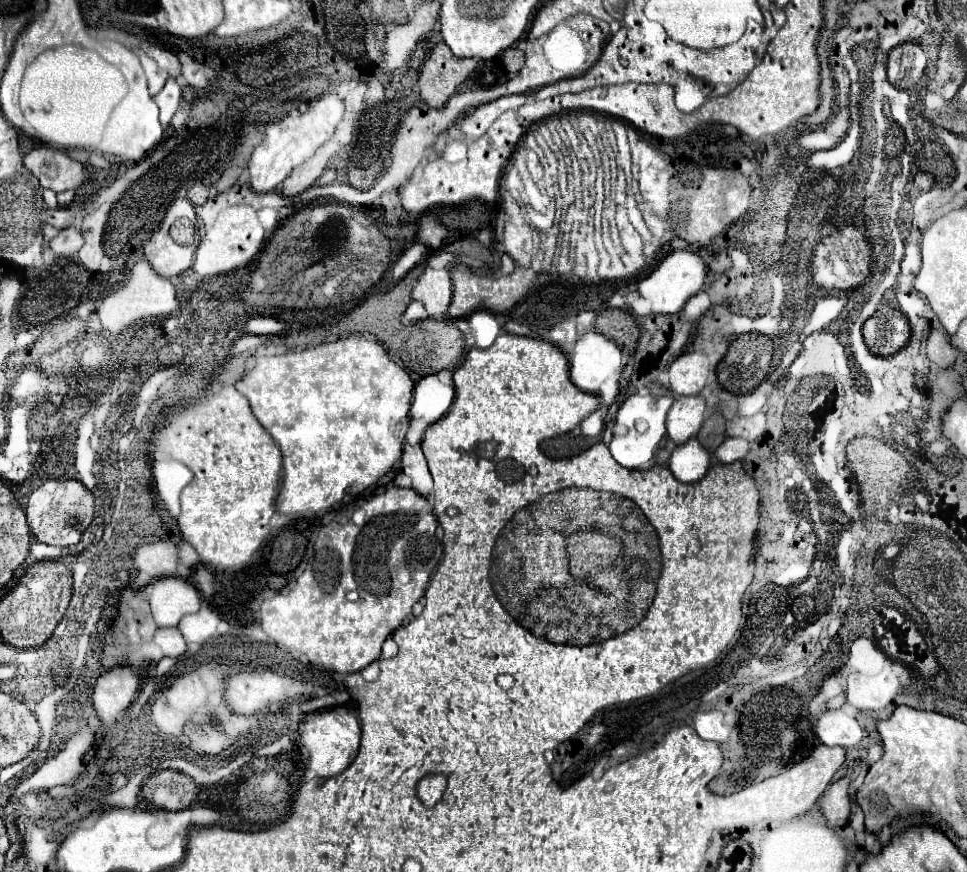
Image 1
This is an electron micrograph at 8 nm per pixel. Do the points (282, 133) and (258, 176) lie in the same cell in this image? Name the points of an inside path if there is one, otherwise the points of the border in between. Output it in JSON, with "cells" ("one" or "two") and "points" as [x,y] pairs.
{"cells":"one","points":[[269,156]]}

